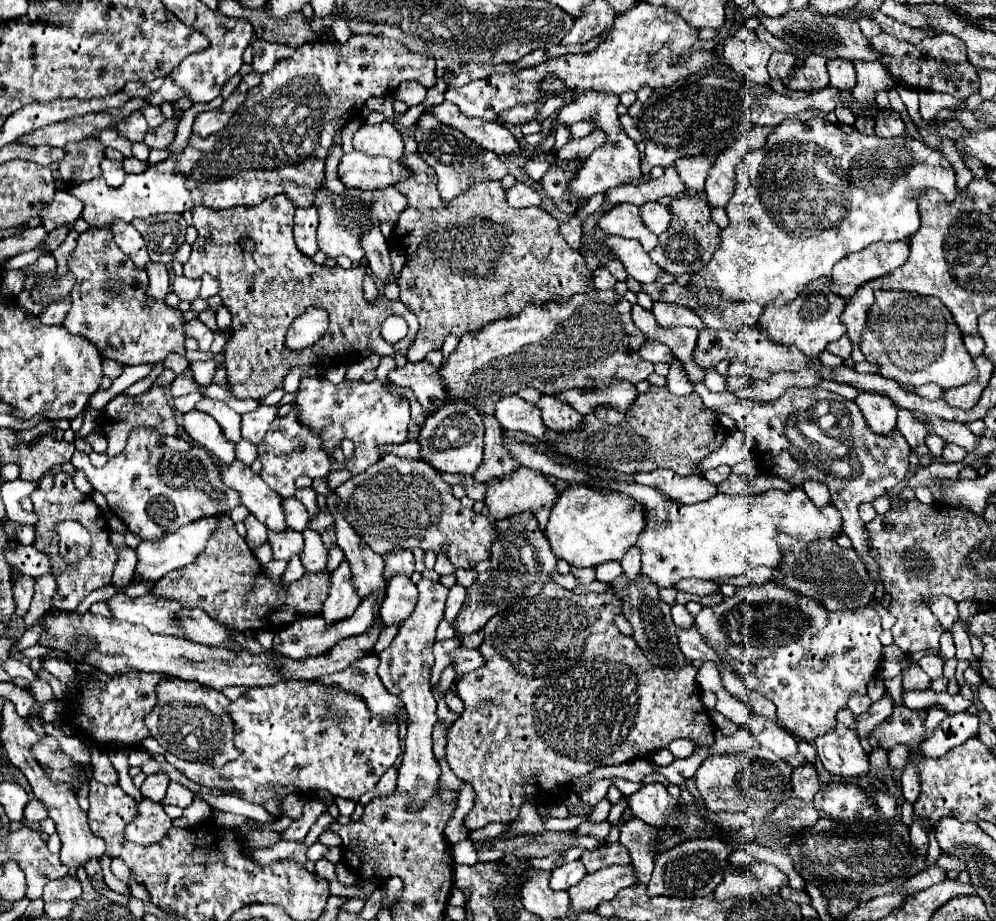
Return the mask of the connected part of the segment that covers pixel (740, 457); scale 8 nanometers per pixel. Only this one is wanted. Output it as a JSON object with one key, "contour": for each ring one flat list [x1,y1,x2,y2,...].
{"contour":[[736,428,726,438,726,442,700,464,700,468,702,468,702,472,706,472,706,470,710,470,714,466,722,466,722,464,736,466,736,464,744,462,752,454,752,448,754,448,754,438]]}

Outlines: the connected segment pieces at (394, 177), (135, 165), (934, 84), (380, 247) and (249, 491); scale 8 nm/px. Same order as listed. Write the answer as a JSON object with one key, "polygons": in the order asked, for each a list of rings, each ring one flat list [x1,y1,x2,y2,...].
{"polygons":[[[362,152,344,154,338,166,340,178,348,188,386,188,394,186,400,180,410,178,410,170,402,160,390,160,384,156,366,156]],[[130,156,130,158,124,158,124,168,126,168,126,172,142,172,142,170,146,170,150,164,148,164,148,160,138,160,138,158,134,158,134,156]],[[880,32,878,36,870,38,870,48,882,54,880,62,884,64,884,68,890,72,890,76,898,84,908,84,910,74,912,74,912,82,910,82,912,88,946,92,946,94,952,94,954,98,960,98,960,100,976,94,978,88,980,88,978,70,972,64,968,64,966,48,962,48,962,40,958,40,954,36,942,34,942,36,926,38,926,40,922,40,920,44,914,46,914,44,896,40,896,38]],[[374,224,370,230,366,230,360,236,360,246,368,258,370,270,374,276,380,280,386,280,392,276,392,266,390,266,390,250,384,242,384,236,380,232,380,226]],[[240,460,234,464,222,466,222,480,226,486,234,488,242,496,242,504,272,532,288,530,282,496,278,496,268,484,262,482,258,474,254,474]]]}

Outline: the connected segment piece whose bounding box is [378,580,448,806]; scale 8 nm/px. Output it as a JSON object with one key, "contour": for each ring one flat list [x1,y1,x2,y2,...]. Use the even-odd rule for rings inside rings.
{"contour":[[420,580,416,586,420,592,416,608,410,620,406,620,406,624,402,624,402,628,398,630,392,644,378,656,380,658,378,676,386,686,386,690,404,702,408,714,408,734,404,740,404,756,398,768,396,786,402,788,404,792,410,792,410,796,414,798,414,806,422,806,434,794,440,778,440,766,432,752,432,730,438,718,436,718,436,700,430,690,430,666,434,664,432,644,436,638,436,628,444,618,448,588,442,586,440,582,430,582,430,580]]}

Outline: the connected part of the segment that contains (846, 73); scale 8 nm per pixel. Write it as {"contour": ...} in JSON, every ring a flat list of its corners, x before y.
{"contour":[[828,60,828,74,830,84,838,88,852,88,856,84,856,72,850,60]]}

